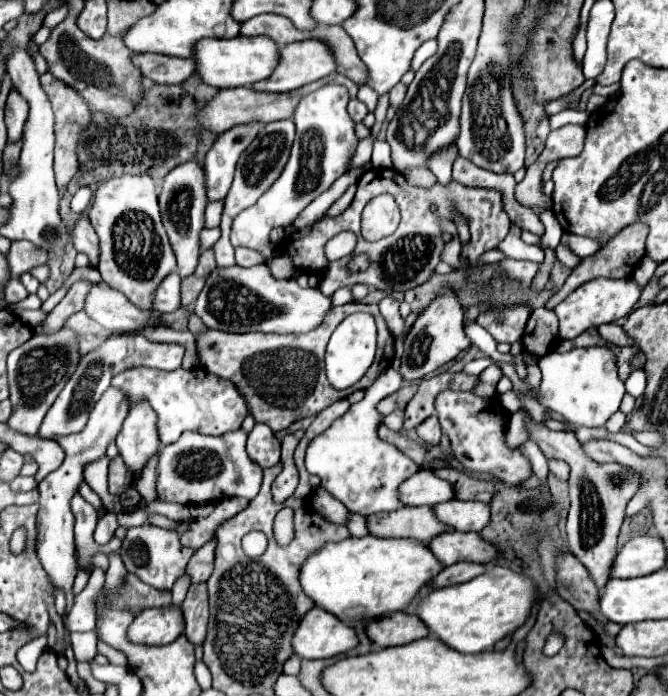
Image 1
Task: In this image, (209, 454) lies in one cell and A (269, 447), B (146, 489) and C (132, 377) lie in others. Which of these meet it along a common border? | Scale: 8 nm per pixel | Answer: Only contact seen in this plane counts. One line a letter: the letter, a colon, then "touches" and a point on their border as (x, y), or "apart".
A: touches (249, 456)
B: touches (156, 475)
C: touches (201, 433)

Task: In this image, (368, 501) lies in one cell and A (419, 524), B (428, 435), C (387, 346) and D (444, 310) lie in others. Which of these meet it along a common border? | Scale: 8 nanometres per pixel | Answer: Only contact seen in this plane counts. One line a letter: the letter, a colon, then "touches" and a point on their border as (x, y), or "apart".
A: touches (383, 511)
B: apart
C: touches (378, 376)
D: touches (401, 377)

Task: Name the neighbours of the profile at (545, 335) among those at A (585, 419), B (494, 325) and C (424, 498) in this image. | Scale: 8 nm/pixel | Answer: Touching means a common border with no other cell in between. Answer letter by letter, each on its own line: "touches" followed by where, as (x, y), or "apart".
A: touches (547, 353)
B: touches (526, 324)
C: apart

